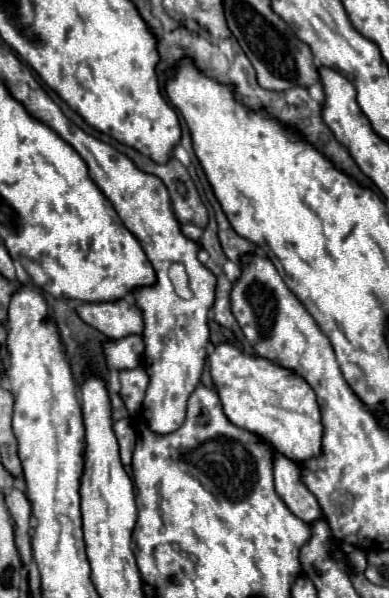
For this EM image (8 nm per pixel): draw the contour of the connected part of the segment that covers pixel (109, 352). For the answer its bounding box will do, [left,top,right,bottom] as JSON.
[105,336,143,370]

